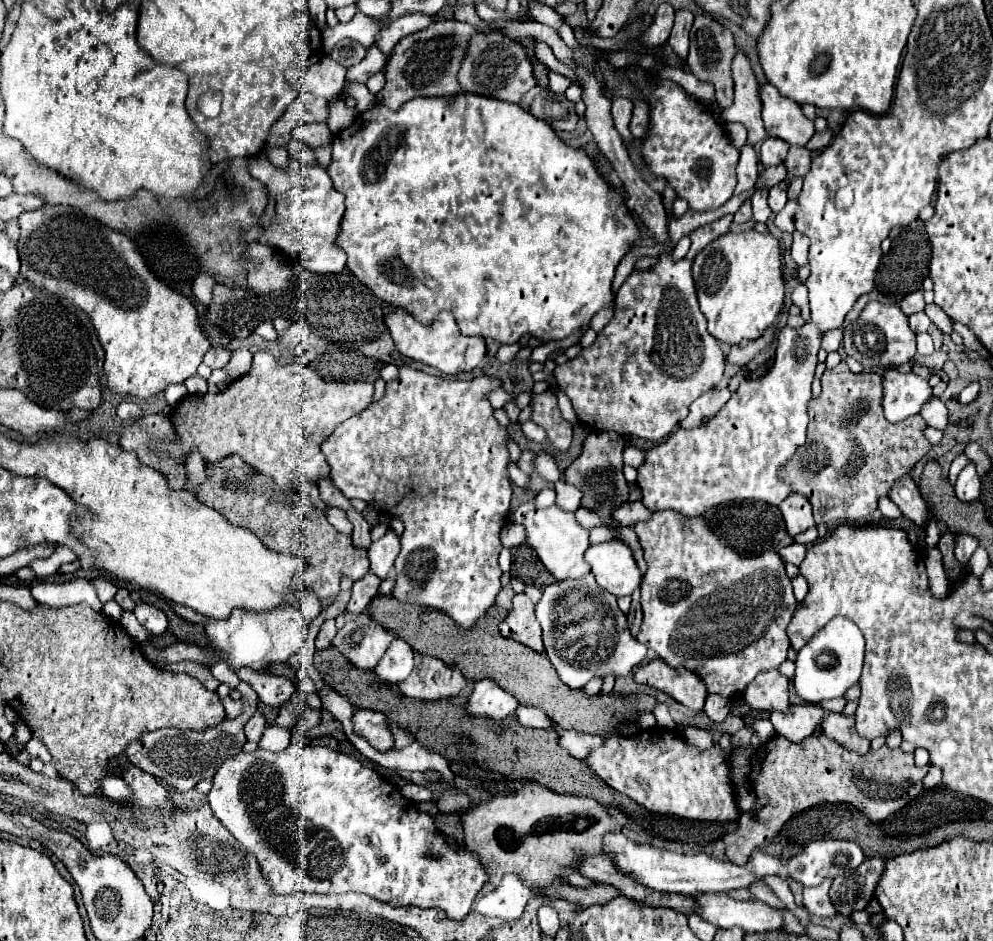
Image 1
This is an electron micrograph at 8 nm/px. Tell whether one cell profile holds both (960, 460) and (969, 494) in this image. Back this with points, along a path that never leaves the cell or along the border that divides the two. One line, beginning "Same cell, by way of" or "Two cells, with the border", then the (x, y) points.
Two cells, with the border (954, 485), (957, 482), (957, 477), (959, 477), (959, 473), (961, 473), (961, 471), (971, 462)

